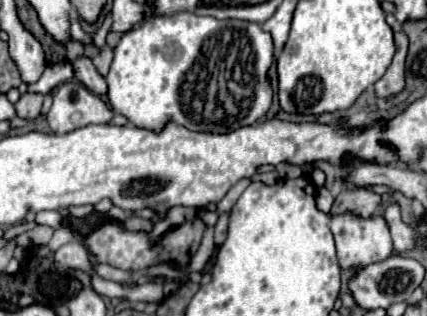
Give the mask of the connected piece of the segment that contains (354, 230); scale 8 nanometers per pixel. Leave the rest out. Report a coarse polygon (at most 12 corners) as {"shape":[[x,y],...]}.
{"shape":[[331,216],[343,270],[393,254],[383,216]]}

